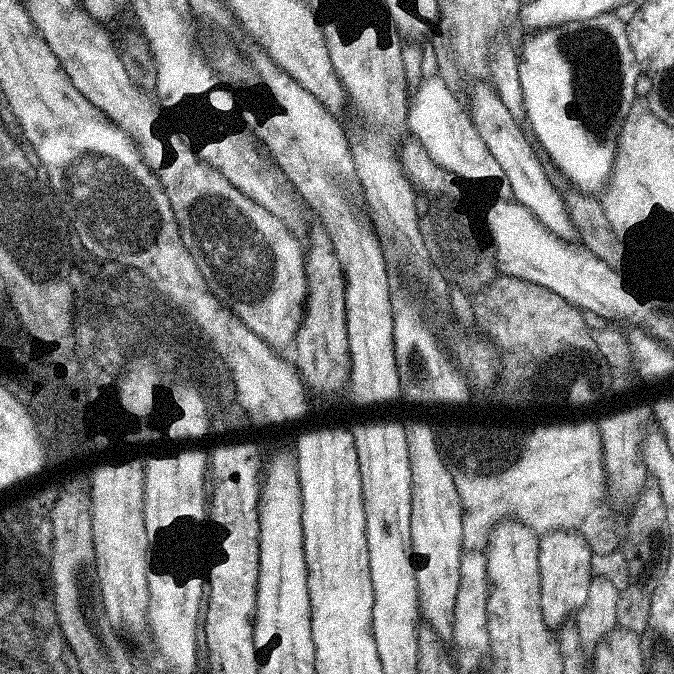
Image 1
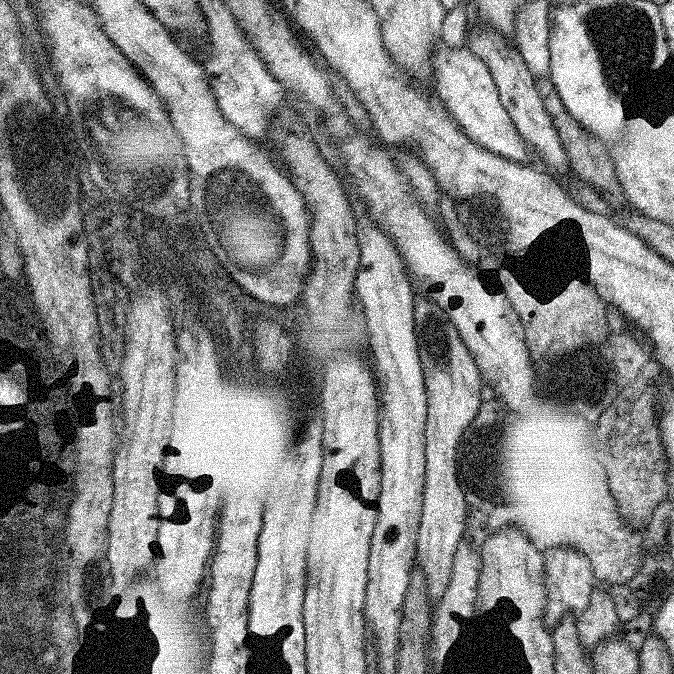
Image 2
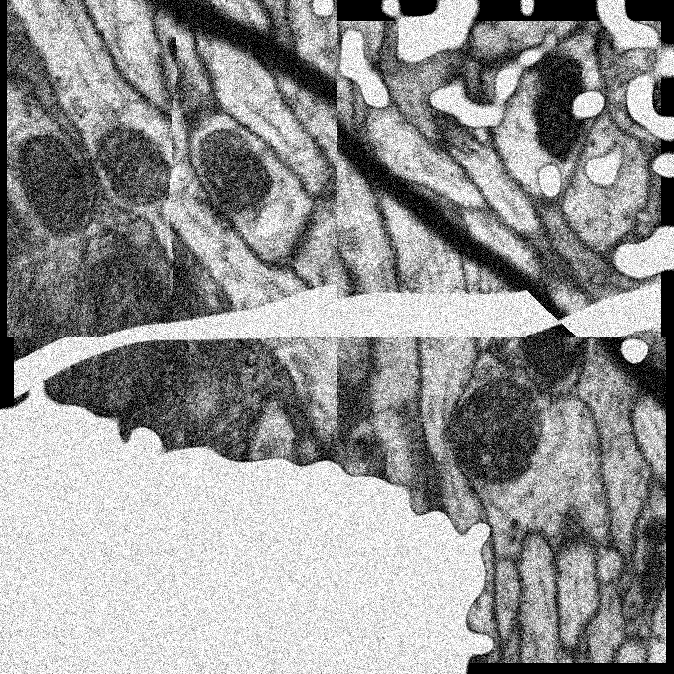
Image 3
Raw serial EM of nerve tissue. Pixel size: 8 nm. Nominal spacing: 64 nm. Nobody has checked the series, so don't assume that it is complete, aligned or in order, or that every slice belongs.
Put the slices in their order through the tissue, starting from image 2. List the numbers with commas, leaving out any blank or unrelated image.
2, 1, 3

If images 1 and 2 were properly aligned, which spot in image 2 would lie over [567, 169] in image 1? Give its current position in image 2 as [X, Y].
[593, 143]

